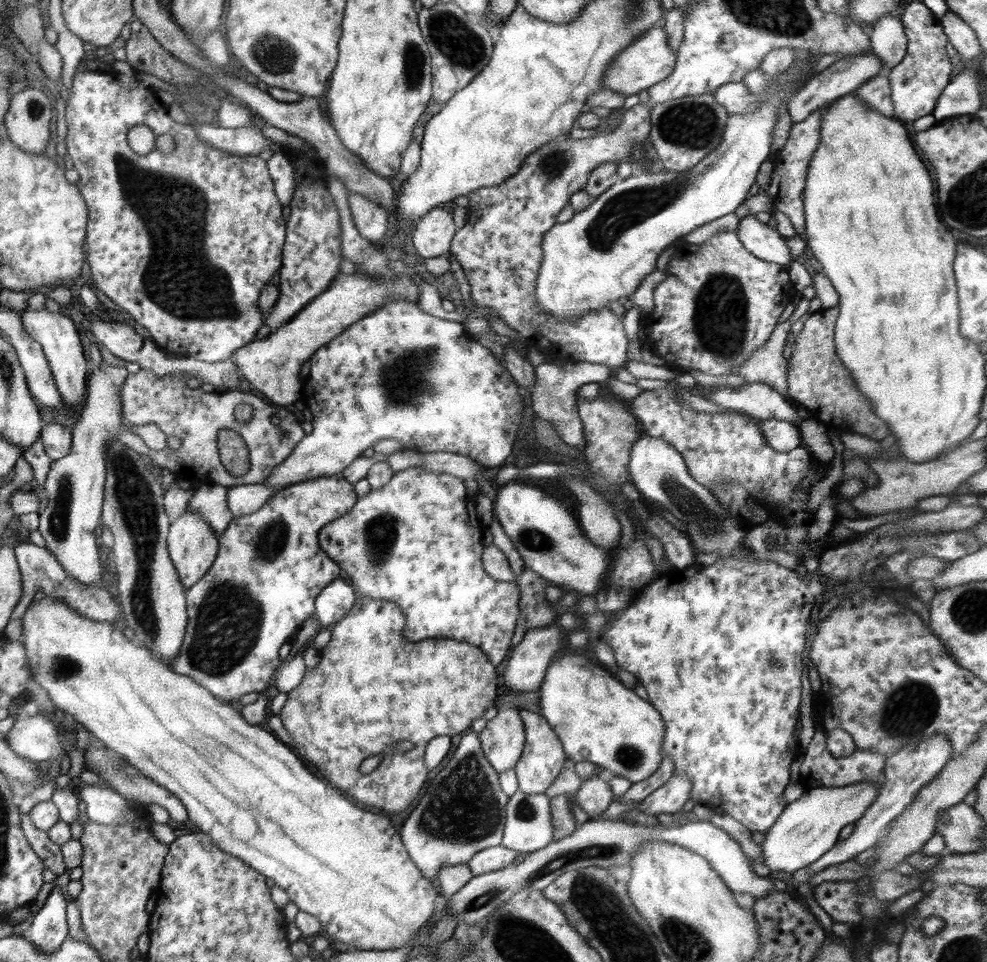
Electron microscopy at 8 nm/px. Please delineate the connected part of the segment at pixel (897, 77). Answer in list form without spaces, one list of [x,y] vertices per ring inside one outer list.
[[[912,1],[901,16],[904,32],[907,36],[906,56],[889,74],[891,97],[895,118],[902,123],[913,123],[917,118],[931,114],[944,87],[951,81],[951,59],[946,53],[947,34],[943,31],[939,19],[922,1]]]

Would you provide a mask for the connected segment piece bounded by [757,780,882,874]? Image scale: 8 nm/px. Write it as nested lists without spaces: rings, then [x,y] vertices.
[[[857,782],[846,787],[812,786],[804,789],[802,797],[788,803],[778,820],[758,836],[762,862],[774,872],[794,874],[812,865],[838,841],[840,830],[858,820],[876,800],[882,785],[877,782]]]

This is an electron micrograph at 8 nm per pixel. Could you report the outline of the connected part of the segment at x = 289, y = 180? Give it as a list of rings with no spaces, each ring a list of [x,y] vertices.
[[[274,153],[268,161],[269,175],[272,177],[277,199],[287,206],[295,191],[294,169],[289,157]]]

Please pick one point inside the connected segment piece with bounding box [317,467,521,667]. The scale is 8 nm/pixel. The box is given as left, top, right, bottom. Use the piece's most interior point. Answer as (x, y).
(416, 542)

